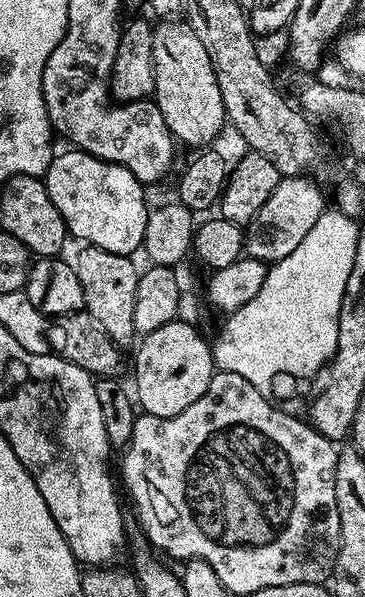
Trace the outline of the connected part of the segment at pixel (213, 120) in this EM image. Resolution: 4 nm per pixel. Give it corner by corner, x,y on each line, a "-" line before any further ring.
162,18
153,25
152,38
152,73
154,72
154,104
164,114
164,122
173,134
175,141
191,144
194,150
210,146
214,139
227,127
228,121
224,110
224,98
220,98
220,86
216,82
216,70
212,70
212,58
208,58
208,50
200,42
196,30
182,18

